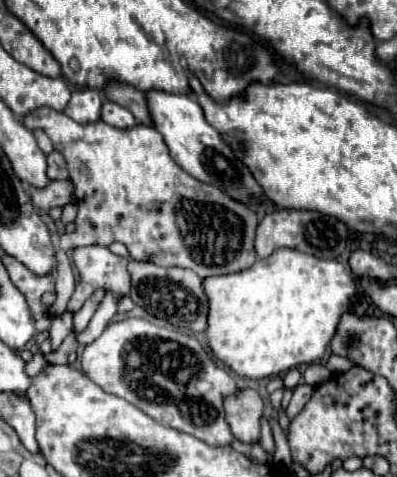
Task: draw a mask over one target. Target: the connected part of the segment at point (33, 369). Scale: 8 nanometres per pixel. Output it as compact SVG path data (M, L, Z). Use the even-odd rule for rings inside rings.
M35 353L35 355L33 355L33 359L27 363L25 371L27 371L31 377L35 377L35 375L39 375L39 373L41 373L45 367L47 367L47 361L45 361L45 357L43 357L41 353Z

